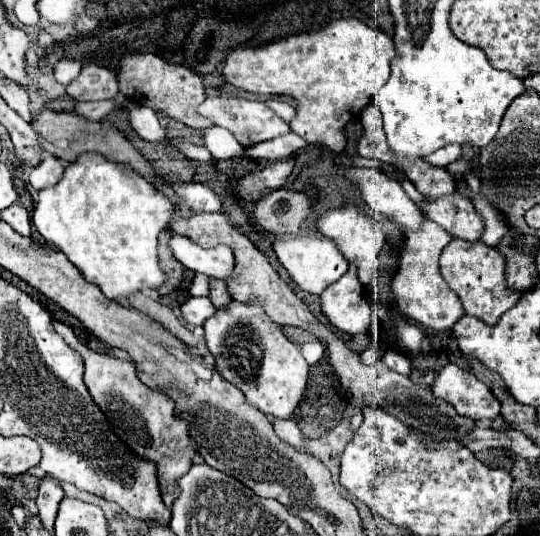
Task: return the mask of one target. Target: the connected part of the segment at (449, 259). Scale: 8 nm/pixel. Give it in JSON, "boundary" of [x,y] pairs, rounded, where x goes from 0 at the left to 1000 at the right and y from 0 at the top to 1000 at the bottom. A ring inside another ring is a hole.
{"boundary":[[[841,444],[815,478],[815,504],[826,530],[848,549],[859,578],[870,590],[896,597],[900,604],[919,604],[919,593],[944,578],[967,552],[963,545],[948,545],[933,530],[933,478],[919,463],[900,459],[896,451],[867,451]]]}

